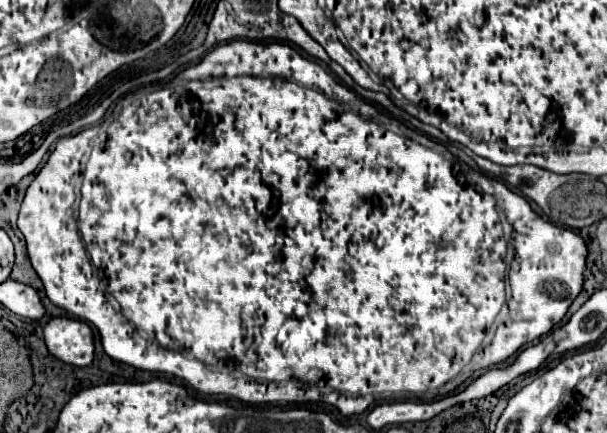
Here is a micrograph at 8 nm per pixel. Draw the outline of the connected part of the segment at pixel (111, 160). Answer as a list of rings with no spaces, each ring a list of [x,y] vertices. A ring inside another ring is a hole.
[[[235,39],[227,45],[215,47],[197,65],[191,65],[169,81],[169,87],[167,83],[159,83],[151,85],[149,89],[137,89],[133,101],[121,109],[119,117],[101,137],[95,137],[95,127],[77,135],[61,137],[55,149],[49,153],[43,169],[27,187],[17,223],[24,235],[31,265],[41,277],[47,297],[57,307],[97,327],[105,353],[115,361],[145,371],[171,373],[185,379],[196,392],[206,395],[237,397],[242,402],[255,405],[325,401],[335,405],[343,415],[363,413],[373,405],[373,401],[379,401],[381,393],[412,393],[427,401],[444,396],[440,394],[443,385],[455,379],[471,361],[471,371],[485,369],[509,359],[523,345],[533,343],[551,331],[551,327],[565,317],[569,305],[583,287],[587,257],[585,241],[571,229],[559,229],[557,225],[541,219],[525,197],[509,191],[497,179],[491,181],[495,189],[493,195],[479,193],[475,183],[459,175],[449,159],[385,129],[383,125],[375,123],[373,117],[365,117],[365,113],[379,111],[371,103],[353,95],[349,89],[341,87],[321,65],[301,57],[295,49],[277,41],[251,43]],[[497,207],[513,225],[511,245],[515,247],[515,259],[509,267],[509,321],[495,331],[493,343],[488,345],[482,344],[485,331],[505,305],[507,241],[501,231]]]

